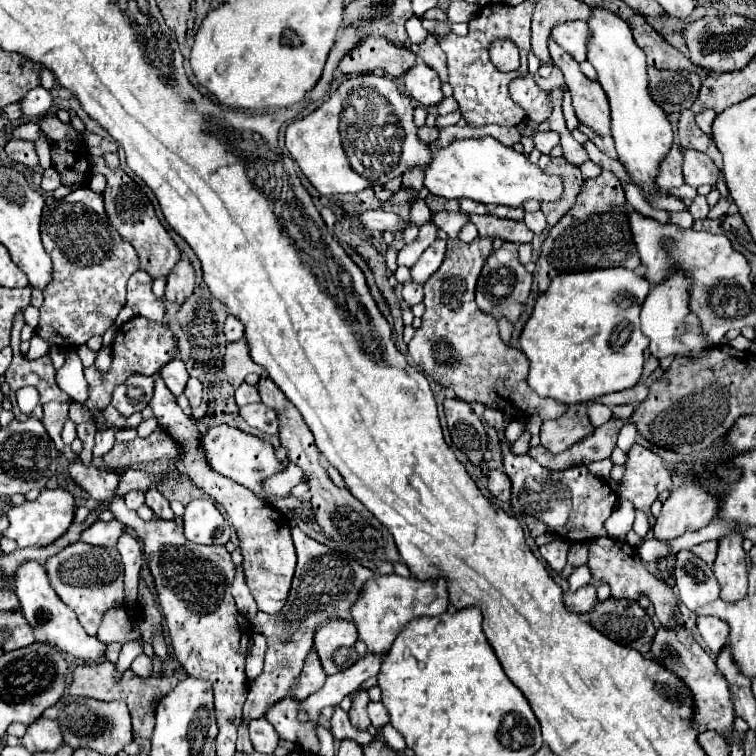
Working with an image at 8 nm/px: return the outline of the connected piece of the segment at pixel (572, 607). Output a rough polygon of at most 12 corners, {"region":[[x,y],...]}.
{"region":[[593,584],[565,594],[569,612],[587,614],[597,604]]}

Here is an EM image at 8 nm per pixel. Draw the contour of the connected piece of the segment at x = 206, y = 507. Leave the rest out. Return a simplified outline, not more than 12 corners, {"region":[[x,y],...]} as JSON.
{"region":[[211,500],[185,506],[185,538],[227,544],[229,520]]}

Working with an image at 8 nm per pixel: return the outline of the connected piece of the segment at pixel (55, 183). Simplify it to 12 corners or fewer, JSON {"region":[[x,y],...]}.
{"region":[[53,166],[43,172],[41,188],[53,192],[61,186]]}

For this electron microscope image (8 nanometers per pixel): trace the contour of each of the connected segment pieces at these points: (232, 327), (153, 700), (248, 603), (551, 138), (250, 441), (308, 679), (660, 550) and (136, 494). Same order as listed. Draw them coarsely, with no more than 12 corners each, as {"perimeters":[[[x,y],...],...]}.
{"perimeters":[[[235,316],[225,320],[227,342],[243,338],[243,324]],[[103,660],[73,670],[71,694],[123,700],[133,738],[149,740],[159,700],[175,676],[139,678]],[[233,550],[235,582],[233,598],[247,620],[257,614],[249,588],[245,586],[239,550]],[[553,130],[535,132],[533,142],[541,154],[551,154],[559,142]],[[227,424],[201,432],[209,466],[241,486],[281,470],[259,436]],[[315,650],[305,658],[299,682],[293,688],[297,700],[317,692],[327,674]],[[647,540],[637,548],[643,562],[655,562],[665,554],[665,546],[657,540]],[[131,490],[123,498],[131,510],[145,504],[145,492]]]}

